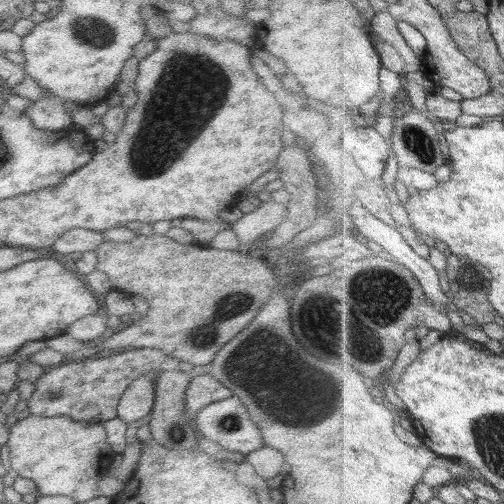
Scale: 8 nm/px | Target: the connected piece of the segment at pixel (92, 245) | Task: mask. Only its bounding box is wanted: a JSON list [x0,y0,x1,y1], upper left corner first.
[51,227,103,258]

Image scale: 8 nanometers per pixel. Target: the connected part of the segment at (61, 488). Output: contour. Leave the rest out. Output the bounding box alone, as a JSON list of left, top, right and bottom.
[6,415,114,503]

